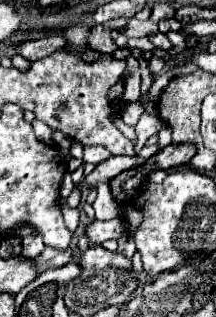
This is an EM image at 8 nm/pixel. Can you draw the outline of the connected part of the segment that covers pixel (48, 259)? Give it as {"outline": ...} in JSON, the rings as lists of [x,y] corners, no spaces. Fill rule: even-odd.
{"outline":[[[44,248],[44,252],[34,258],[34,262],[36,262],[38,274],[42,274],[48,268],[64,266],[66,262],[72,260],[72,256],[74,256],[74,252],[70,248],[68,248],[68,252],[58,252],[58,250],[52,250],[52,248]]]}

